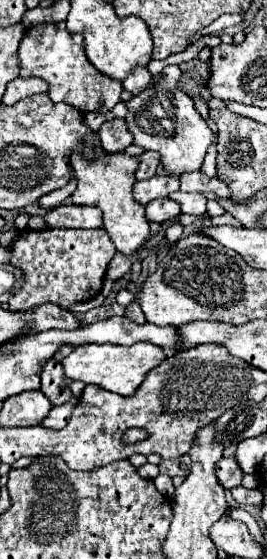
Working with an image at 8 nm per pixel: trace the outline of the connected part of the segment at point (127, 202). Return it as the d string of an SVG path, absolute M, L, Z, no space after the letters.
M72 153L70 157L72 169L76 173L78 187L72 193L72 203L74 205L94 205L100 207L104 213L104 229L110 235L110 239L116 245L116 251L124 255L136 253L146 237L150 235L150 225L146 221L144 207L132 197L132 187L136 183L136 169L140 165L138 157L130 157L126 153L116 153L116 155L104 155L102 159L86 161L84 155Z

